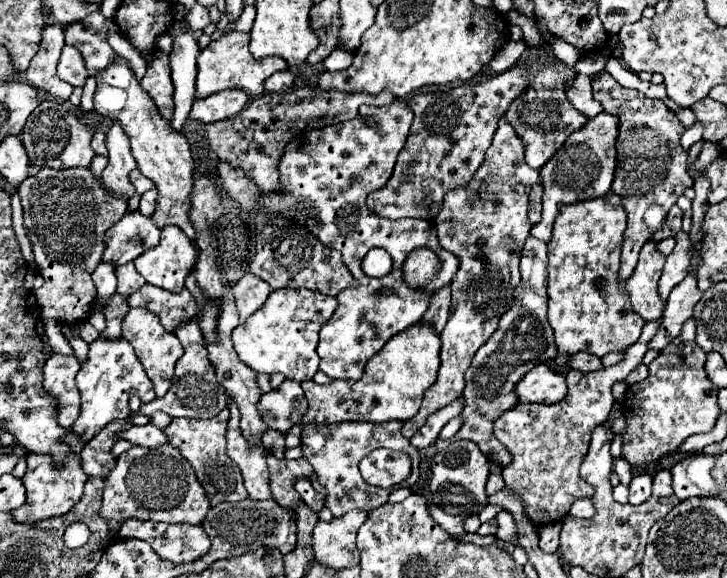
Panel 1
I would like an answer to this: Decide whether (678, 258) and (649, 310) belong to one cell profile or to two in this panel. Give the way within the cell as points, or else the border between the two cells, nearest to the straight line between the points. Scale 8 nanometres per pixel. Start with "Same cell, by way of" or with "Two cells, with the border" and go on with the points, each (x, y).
Two cells, with the border (666, 256), (666, 263), (661, 278), (658, 282), (659, 295), (661, 295), (661, 297), (664, 300), (666, 300)

